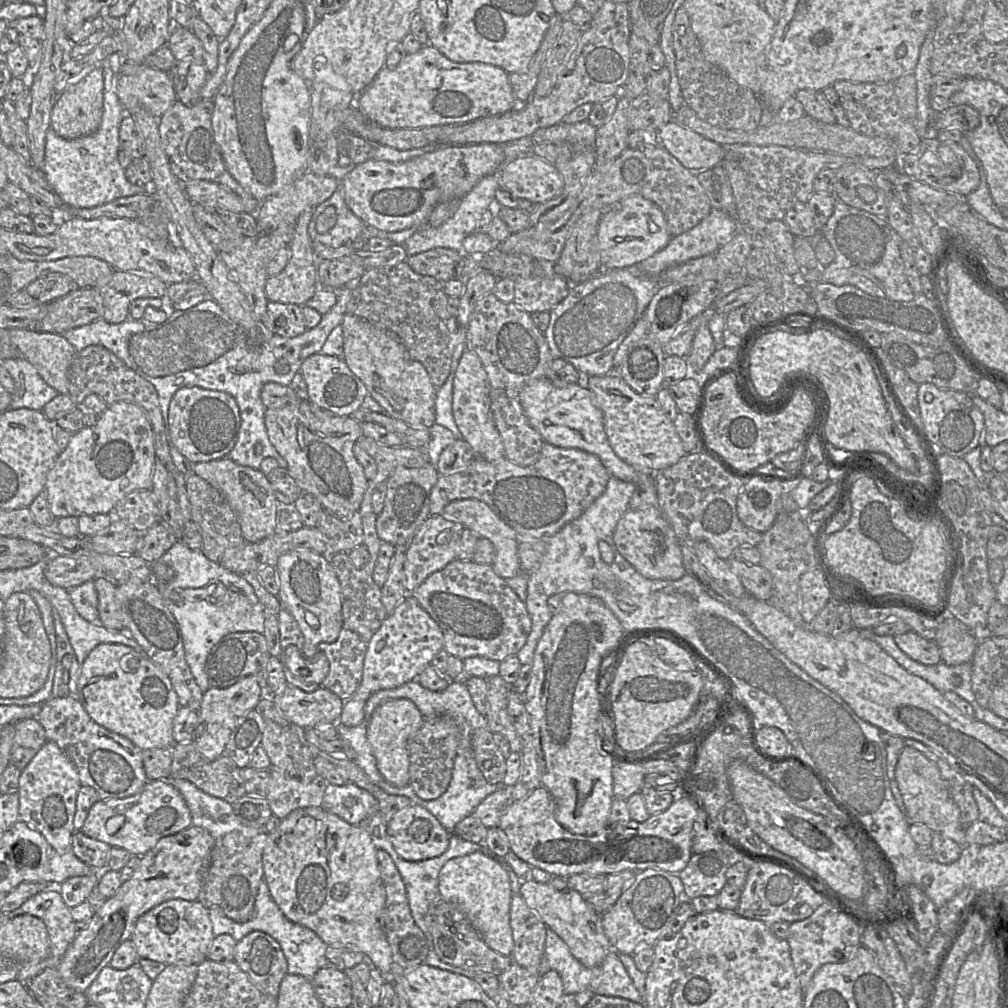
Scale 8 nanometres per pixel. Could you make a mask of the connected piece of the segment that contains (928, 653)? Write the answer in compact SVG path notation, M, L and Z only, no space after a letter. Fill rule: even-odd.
M913 631L894 636L894 641L908 657L921 664L935 665L941 661L940 650L936 643Z

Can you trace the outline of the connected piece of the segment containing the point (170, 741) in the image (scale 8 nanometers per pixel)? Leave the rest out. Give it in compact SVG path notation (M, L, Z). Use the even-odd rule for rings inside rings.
M102 643L97 645L81 664L76 693L70 694L70 696L82 704L97 724L129 739L143 751L171 748L175 743L173 723L180 708L178 696L166 673L155 665L144 652L138 652L124 644Z

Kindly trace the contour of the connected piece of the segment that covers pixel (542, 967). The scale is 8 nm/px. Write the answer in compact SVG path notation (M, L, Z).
M544 955L538 968L525 968L513 963L498 976L505 997L512 1006L528 1006L533 990L540 977L550 970Z

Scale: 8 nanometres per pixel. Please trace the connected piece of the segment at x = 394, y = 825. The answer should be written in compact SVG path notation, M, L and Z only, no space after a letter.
M411 804L394 814L386 832L396 853L407 861L422 861L441 855L449 846L450 834L426 808Z

